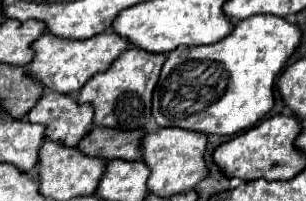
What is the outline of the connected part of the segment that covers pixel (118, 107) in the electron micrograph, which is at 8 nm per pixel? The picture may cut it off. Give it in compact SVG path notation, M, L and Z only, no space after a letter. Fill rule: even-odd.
M125 50L115 62L113 62L113 66L107 70L107 72L103 72L103 74L95 74L83 88L81 88L81 92L77 94L77 102L91 102L93 106L95 106L95 118L93 118L93 124L95 126L109 126L109 128L123 128L123 130L135 130L135 128L145 128L147 132L153 132L155 128L159 128L159 126L155 126L155 122L153 122L153 118L151 118L151 94L153 94L153 90L155 90L155 82L159 82L159 70L163 68L163 58L167 58L165 54L143 54L143 50Z

